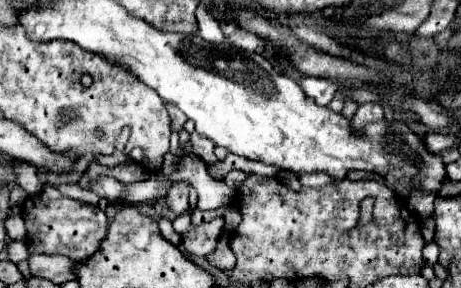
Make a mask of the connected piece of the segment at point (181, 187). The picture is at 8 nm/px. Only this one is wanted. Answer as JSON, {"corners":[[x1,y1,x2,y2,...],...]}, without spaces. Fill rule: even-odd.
{"corners":[[175,182,169,188,169,194,165,196,165,204,175,212,175,214,183,214,189,210,189,182]]}

